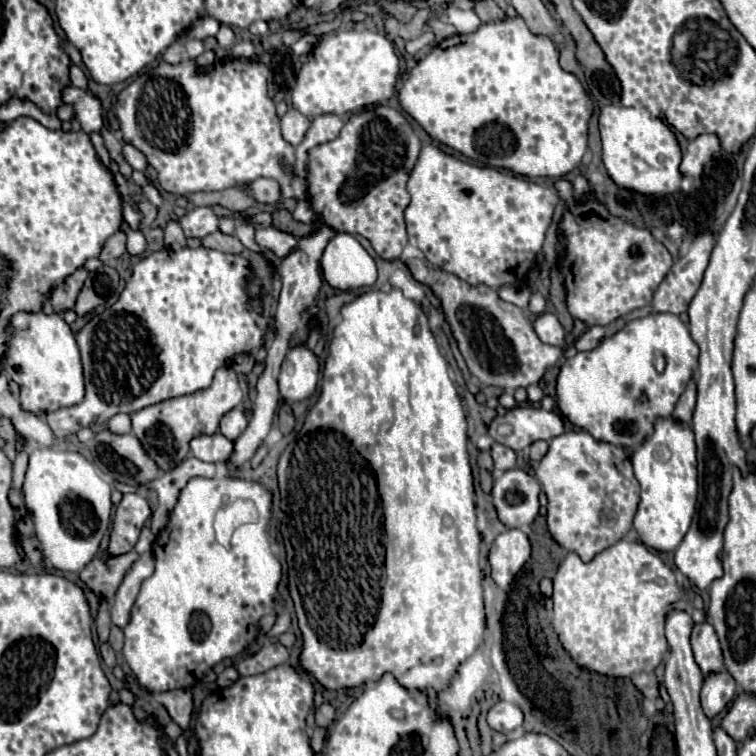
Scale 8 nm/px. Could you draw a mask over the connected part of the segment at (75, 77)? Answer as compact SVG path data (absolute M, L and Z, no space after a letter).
M75 64L69 66L69 78L71 78L71 84L73 86L79 86L79 88L87 88L87 78L83 74L83 70Z

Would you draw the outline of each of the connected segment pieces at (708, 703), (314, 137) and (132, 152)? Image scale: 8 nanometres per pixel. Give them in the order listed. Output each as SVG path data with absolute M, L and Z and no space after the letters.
M729 672L709 674L701 688L701 706L705 716L709 720L719 716L727 708L729 700L733 700L735 690L737 690L735 678Z
M327 114L327 116L317 116L313 122L311 122L311 128L307 130L303 142L297 146L297 162L295 162L295 170L297 170L297 176L305 178L307 176L307 156L309 156L309 150L319 146L319 144L325 144L325 142L331 142L339 136L343 128L343 120L335 114Z
M123 142L123 156L125 156L125 160L129 162L129 166L133 168L133 170L145 170L145 166L147 166L147 158L143 156L143 152L139 152L133 144L127 144L127 142Z

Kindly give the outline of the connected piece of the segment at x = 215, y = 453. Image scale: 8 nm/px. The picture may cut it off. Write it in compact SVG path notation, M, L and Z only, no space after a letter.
M215 432L213 436L199 436L191 440L191 454L203 462L227 462L231 466L231 452L235 450L233 440L227 440L221 432Z

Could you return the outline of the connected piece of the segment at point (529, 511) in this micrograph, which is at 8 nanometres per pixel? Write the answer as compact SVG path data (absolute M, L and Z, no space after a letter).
M507 470L493 486L493 504L507 528L529 526L539 514L541 484L527 470Z

